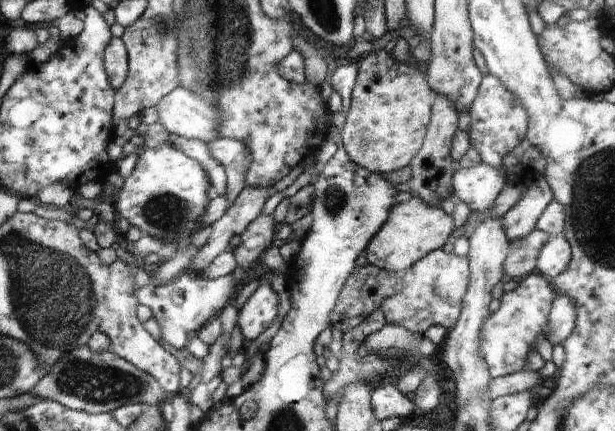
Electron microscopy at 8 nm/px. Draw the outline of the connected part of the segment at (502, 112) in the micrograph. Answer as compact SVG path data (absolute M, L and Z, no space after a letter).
M487 73L483 75L478 94L469 106L470 130L468 132L471 144L480 154L481 162L498 169L502 166L502 158L512 152L516 146L525 141L525 134L530 115L519 103L519 98L512 95L496 76Z

